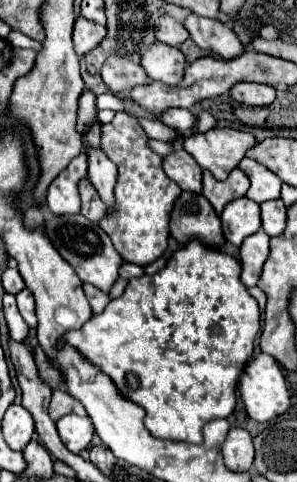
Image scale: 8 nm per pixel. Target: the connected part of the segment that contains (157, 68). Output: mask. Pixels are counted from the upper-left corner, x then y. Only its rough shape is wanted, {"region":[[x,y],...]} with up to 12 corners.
{"region":[[157,41],[141,57],[153,81],[177,85],[187,61]]}

